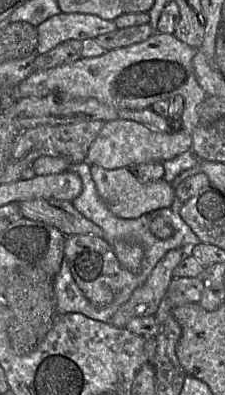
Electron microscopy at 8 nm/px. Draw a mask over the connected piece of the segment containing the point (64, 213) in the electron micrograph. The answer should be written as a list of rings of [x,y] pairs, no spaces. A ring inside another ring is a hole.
[[[52,198],[25,200],[19,203],[19,214],[52,225],[64,236],[90,234],[103,238],[103,230],[81,214],[70,201]]]

